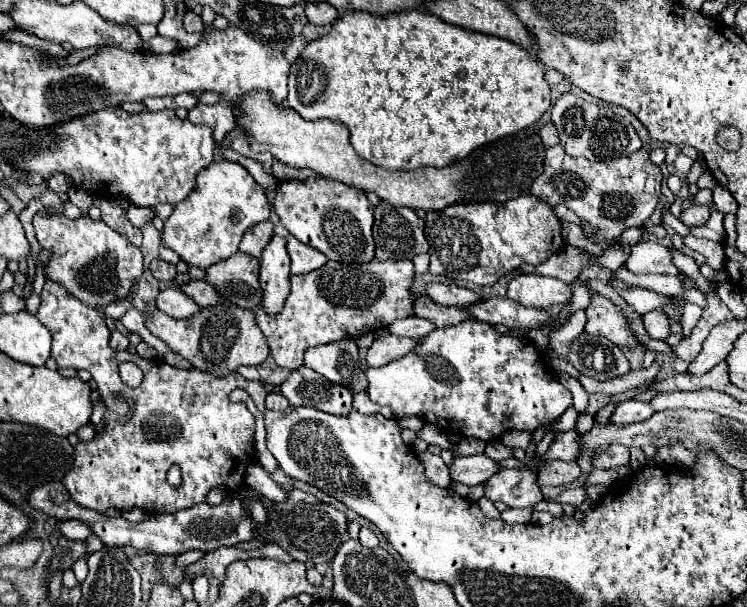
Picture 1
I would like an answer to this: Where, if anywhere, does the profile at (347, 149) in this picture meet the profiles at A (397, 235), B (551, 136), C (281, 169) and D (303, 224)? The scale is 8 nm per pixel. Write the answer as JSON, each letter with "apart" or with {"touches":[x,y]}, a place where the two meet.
{"A":{"touches":[397,206]},"B":{"touches":[540,138]},"C":{"touches":[298,167]},"D":{"touches":[343,182]}}

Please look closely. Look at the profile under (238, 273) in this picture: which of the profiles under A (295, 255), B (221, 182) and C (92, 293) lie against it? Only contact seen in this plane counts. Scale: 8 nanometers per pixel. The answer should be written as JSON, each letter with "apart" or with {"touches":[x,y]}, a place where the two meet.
{"A":"apart","B":{"touches":[223,260]},"C":"apart"}

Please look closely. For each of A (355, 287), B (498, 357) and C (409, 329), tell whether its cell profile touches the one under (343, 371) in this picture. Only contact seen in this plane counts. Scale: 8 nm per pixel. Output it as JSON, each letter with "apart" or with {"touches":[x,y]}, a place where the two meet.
{"A":{"touches":[325,344]},"B":{"touches":[366,379]},"C":"apart"}

